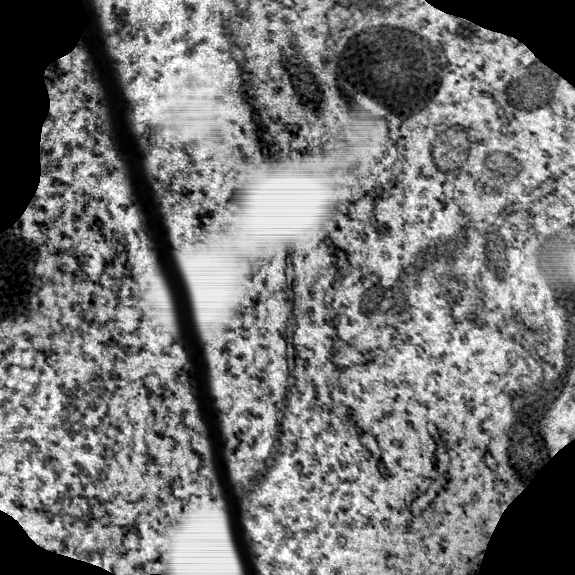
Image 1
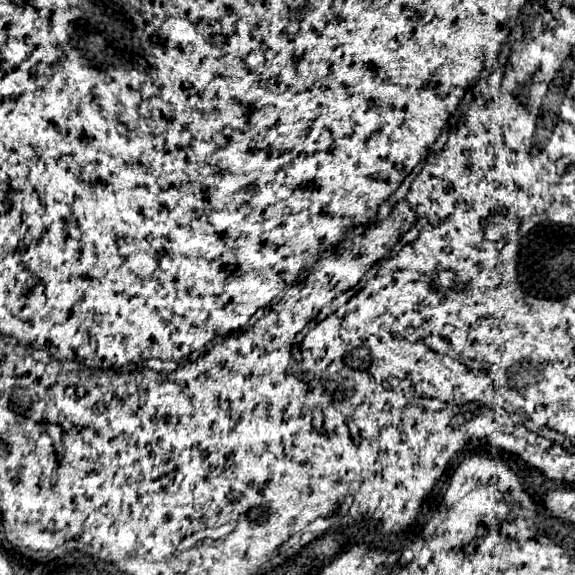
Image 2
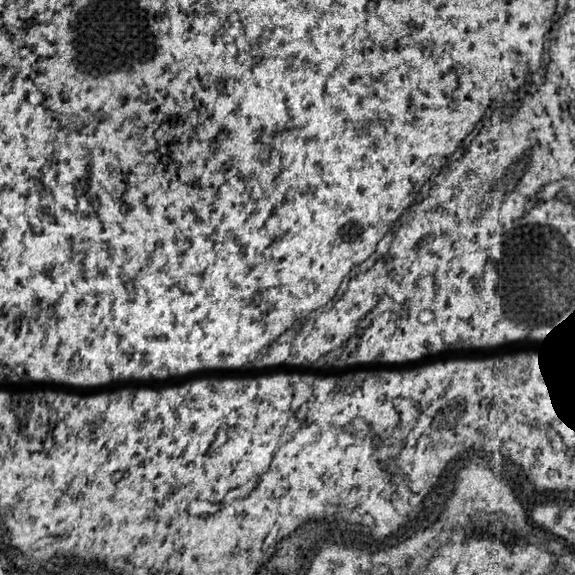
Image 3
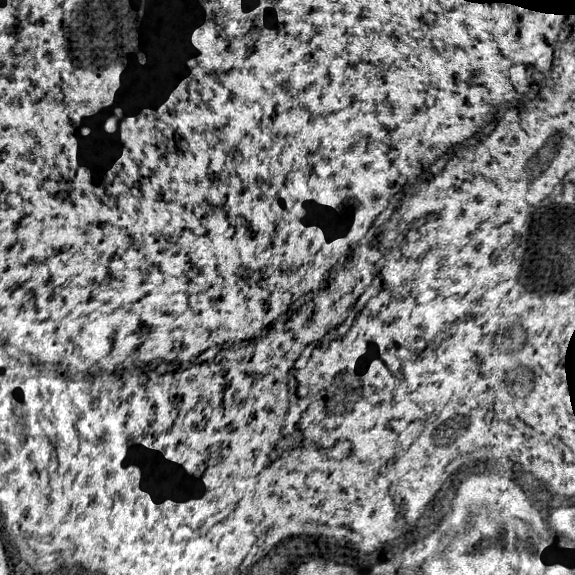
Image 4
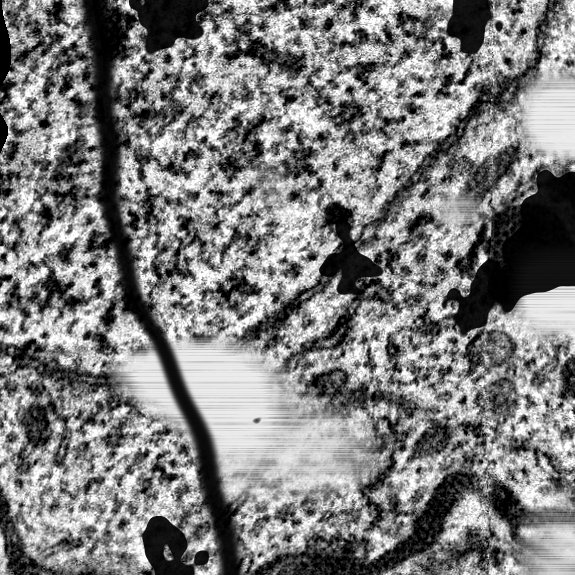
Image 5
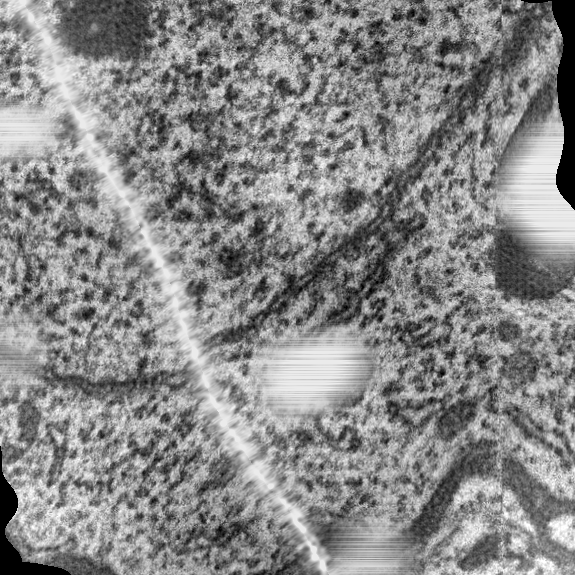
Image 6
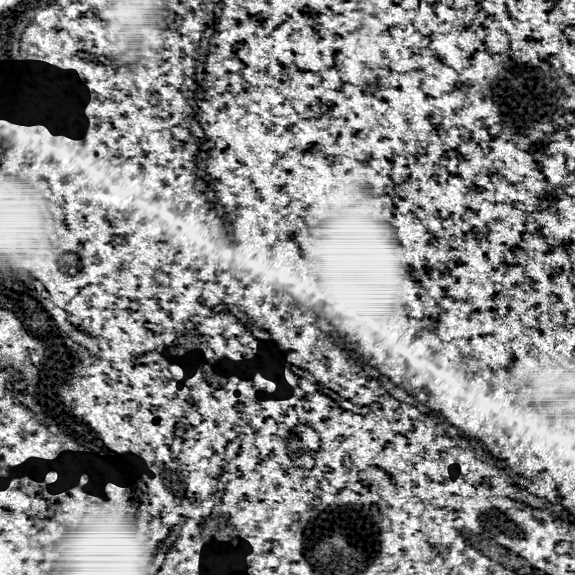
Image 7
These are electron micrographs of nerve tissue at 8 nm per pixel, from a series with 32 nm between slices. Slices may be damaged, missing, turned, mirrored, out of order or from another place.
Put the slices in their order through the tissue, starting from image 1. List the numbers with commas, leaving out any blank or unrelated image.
1, 5, 3, 4, 6, 2, 7

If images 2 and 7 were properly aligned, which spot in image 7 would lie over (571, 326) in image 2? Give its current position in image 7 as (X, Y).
(270, 569)

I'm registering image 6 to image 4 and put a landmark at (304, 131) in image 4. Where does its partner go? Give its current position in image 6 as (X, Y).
(301, 127)

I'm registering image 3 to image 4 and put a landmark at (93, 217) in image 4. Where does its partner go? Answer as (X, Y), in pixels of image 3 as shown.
(73, 233)

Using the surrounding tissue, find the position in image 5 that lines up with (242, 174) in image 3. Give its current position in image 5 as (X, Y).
(213, 158)

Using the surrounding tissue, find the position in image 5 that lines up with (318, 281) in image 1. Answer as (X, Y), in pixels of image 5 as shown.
(313, 329)

